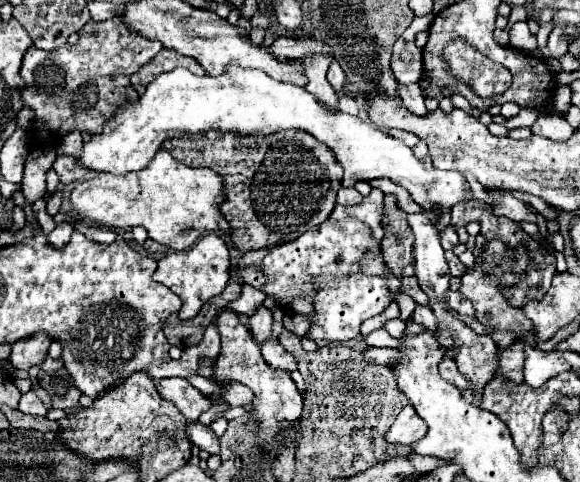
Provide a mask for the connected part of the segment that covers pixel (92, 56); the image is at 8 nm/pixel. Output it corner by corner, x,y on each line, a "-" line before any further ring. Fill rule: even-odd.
120,18
104,22
90,20
80,30
80,42
76,46
64,44
58,50
28,48
20,74
34,74
34,82
22,90
24,106
36,114
36,120
42,122
56,140
74,130
100,134
120,104
138,100
130,76
154,56
152,42
140,38
134,30
130,32

